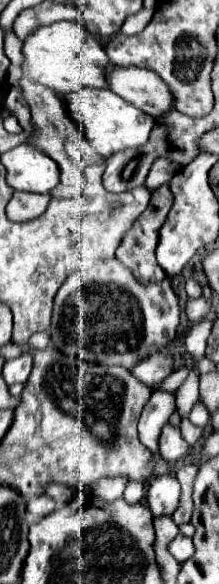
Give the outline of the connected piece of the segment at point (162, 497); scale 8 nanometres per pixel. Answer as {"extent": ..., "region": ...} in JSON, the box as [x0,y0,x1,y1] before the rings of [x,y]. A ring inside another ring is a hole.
{"extent":[147,474,179,518],"region":[[[163,474],[151,480],[147,502],[153,512],[153,518],[171,516],[179,506],[179,482],[171,474]]]}

